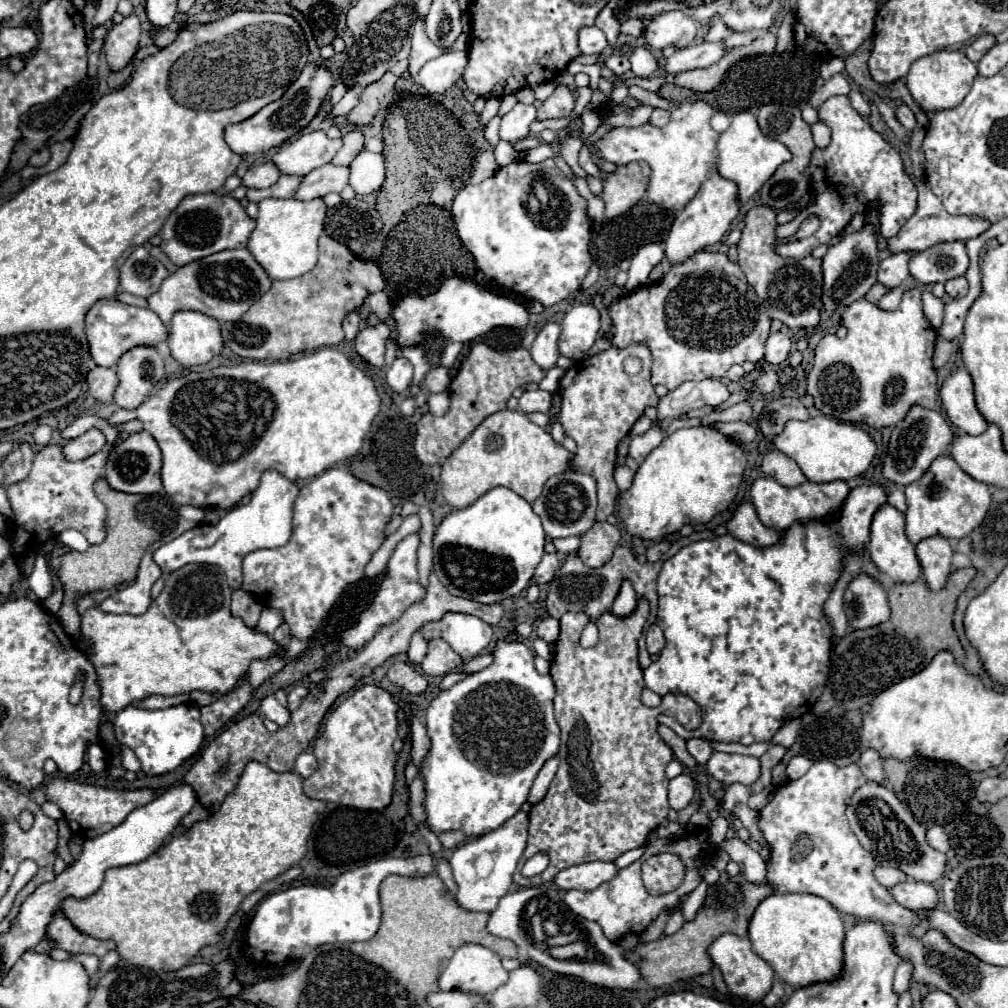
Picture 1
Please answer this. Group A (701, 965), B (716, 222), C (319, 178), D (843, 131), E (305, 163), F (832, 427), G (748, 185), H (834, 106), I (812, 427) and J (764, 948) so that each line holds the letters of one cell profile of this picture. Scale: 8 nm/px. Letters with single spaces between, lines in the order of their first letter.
A
B
C
D H
E
F I
G
J

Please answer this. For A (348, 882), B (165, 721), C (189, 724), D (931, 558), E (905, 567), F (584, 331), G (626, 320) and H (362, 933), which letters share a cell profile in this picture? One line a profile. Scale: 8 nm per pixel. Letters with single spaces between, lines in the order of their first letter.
A H
B C
D
E
F
G

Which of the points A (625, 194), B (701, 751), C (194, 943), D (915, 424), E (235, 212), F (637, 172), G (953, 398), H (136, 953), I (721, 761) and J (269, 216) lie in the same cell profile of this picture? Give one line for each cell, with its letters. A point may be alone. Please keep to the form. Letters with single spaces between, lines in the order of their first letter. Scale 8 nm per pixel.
A F
B
C H
D
E
G
I
J

